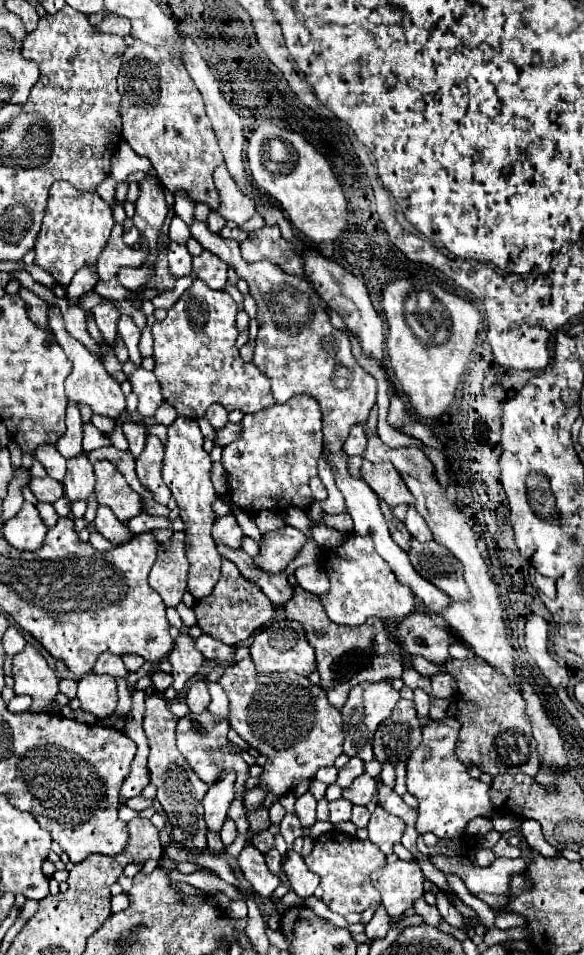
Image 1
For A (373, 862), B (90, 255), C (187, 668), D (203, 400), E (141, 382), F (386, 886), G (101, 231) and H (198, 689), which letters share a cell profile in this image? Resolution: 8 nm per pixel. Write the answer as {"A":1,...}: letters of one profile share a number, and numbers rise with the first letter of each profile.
{"A":1,"B":2,"C":3,"D":4,"E":5,"F":6,"G":2,"H":7}

